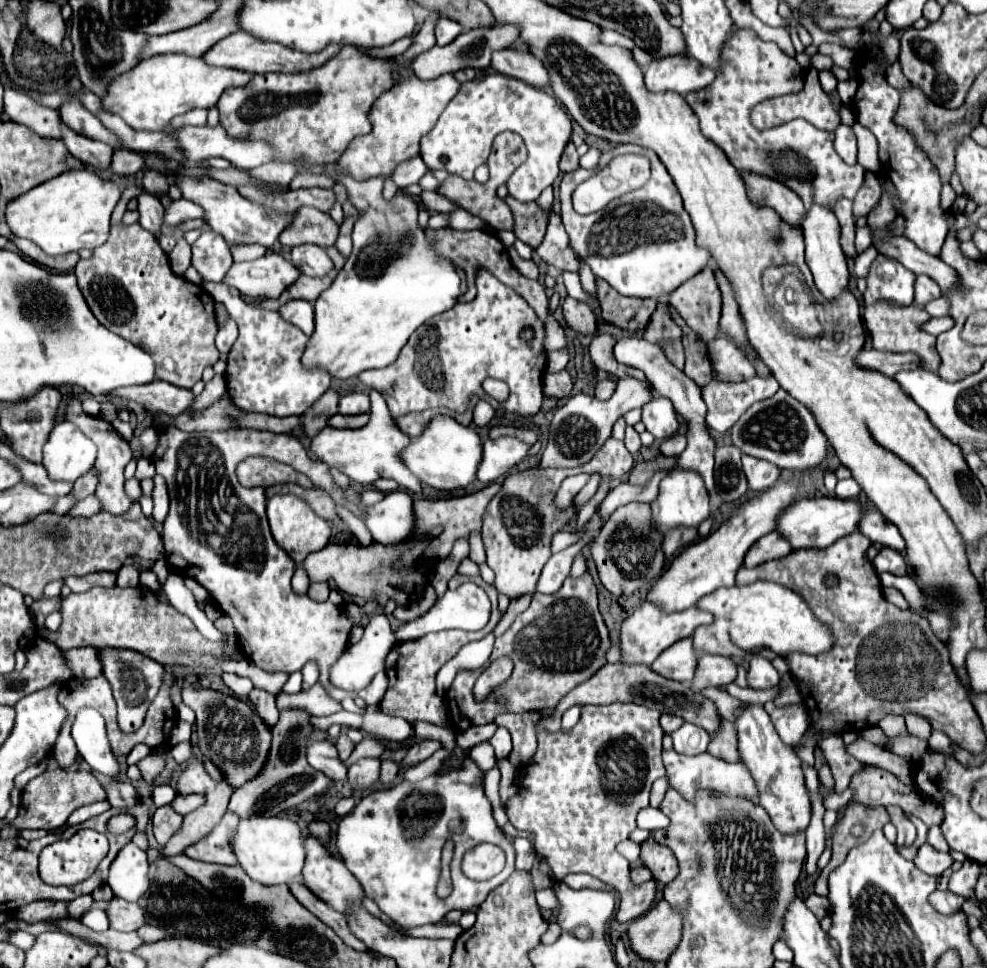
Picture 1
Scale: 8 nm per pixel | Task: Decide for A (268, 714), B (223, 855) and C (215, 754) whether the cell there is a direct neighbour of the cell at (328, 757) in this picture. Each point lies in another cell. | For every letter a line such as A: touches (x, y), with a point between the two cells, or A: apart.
A: apart
B: apart
C: apart

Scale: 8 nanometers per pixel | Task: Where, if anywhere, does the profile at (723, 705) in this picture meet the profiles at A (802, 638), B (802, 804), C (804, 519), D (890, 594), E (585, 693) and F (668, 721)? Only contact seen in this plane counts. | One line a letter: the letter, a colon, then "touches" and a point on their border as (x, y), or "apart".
A: apart
B: touches (739, 712)
C: apart
D: apart
E: touches (714, 703)
F: apart

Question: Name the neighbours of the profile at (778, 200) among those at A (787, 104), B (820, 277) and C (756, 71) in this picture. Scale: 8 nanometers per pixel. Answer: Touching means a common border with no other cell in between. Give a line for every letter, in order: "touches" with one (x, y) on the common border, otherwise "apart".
A: apart
B: touches (803, 218)
C: touches (781, 183)

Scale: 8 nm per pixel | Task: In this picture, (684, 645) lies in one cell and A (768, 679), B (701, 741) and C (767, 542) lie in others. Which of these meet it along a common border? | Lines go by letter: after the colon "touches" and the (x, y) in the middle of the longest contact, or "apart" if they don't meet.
A: apart
B: apart
C: apart

